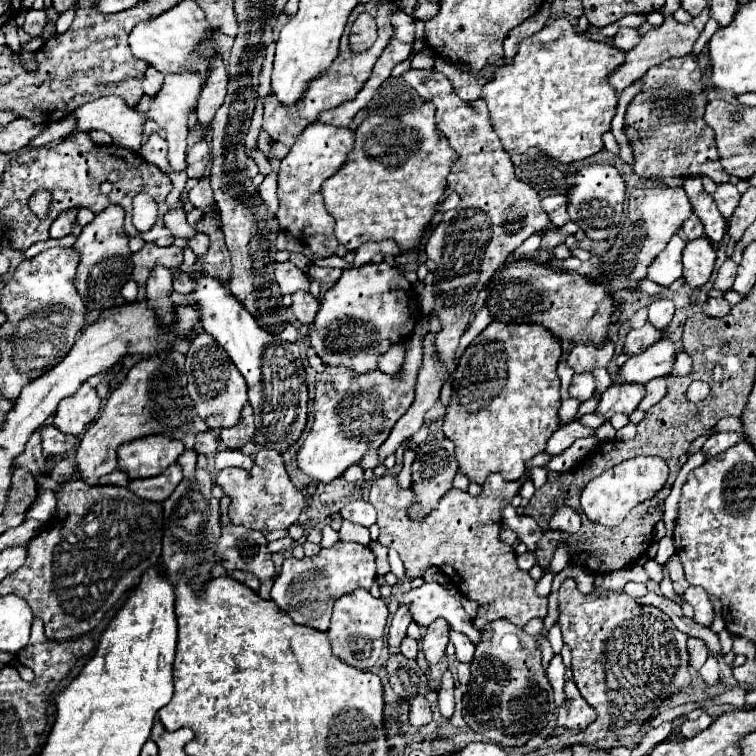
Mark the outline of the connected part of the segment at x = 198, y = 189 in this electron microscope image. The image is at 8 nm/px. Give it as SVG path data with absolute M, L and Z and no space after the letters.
M201 178L197 186L189 192L189 200L195 208L209 212L213 208L213 190L209 186L209 178Z

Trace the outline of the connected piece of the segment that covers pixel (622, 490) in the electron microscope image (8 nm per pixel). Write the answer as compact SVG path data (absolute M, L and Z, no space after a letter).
M637 456L617 464L615 468L605 470L603 474L595 476L581 494L581 508L591 522L603 526L617 526L623 518L643 500L653 498L667 482L669 466L661 456Z

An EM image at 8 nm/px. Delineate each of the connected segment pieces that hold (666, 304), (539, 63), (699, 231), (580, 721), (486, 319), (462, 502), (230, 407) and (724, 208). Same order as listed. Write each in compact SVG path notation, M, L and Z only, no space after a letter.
M655 298L655 300L649 304L649 322L651 322L653 326L657 326L659 330L663 330L663 328L667 328L667 324L671 322L673 312L675 312L675 304L673 304L671 300Z
M557 18L521 42L513 64L501 64L495 78L483 86L491 126L505 152L539 148L551 158L571 164L603 150L601 138L611 130L617 108L617 92L607 78L623 62L623 50L581 36L567 18Z
M691 214L685 222L683 222L683 232L685 232L685 238L687 240L697 240L697 238L703 238L705 236L705 230L703 230L703 224L701 220Z
M573 680L565 684L565 694L567 694L567 702L557 712L557 726L565 726L573 732L581 732L597 718L597 712L593 712L593 708L585 704Z
M483 306L483 308L475 314L475 318L473 318L473 322L469 324L469 328L465 330L465 334L461 336L461 342L459 342L459 348L457 348L457 362L459 362L459 356L465 352L465 348L489 326L489 322L493 322L493 316L489 314L487 306Z
M389 472L377 478L369 492L369 502L377 510L377 526L381 530L379 542L399 552L409 578L425 576L425 570L431 566L449 576L465 598L475 600L481 606L473 618L473 626L477 630L485 630L493 620L499 618L525 628L529 620L543 620L547 616L547 598L537 596L537 582L529 576L529 572L517 568L513 548L499 538L501 512L505 504L519 494L521 484L521 480L505 482L501 474L491 474L477 498L469 492L453 488L445 498L441 498L439 508L433 510L431 516L427 516L423 522L413 522L407 518L413 492L409 488L399 488L395 482L395 472Z
M201 332L195 336L195 340L191 340L185 372L189 372L189 396L195 402L195 410L207 422L207 426L211 430L235 426L239 422L243 406L247 404L247 384L241 372L229 360L229 354L207 332Z
M729 182L729 184L719 184L719 186L717 186L717 192L713 194L713 198L717 200L717 206L719 206L723 218L729 220L729 218L733 216L735 208L737 208L737 204L739 204L741 194L739 194L739 190Z

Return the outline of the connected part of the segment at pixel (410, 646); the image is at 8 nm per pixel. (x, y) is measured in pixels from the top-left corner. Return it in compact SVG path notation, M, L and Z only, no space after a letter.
M405 638L403 640L403 644L401 644L401 654L405 656L405 658L417 658L417 652L419 652L419 642L417 640L413 640L413 638Z

